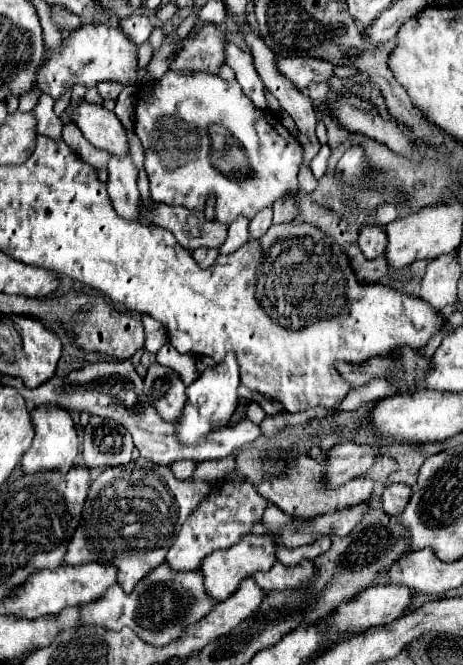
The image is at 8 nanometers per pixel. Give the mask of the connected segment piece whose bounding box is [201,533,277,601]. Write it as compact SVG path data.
M249 533L249 537L245 537L245 541L239 541L233 549L225 549L221 553L211 553L211 557L205 557L201 571L205 573L205 589L209 589L209 595L217 601L225 601L231 593L237 591L237 585L245 579L251 577L257 571L269 571L275 565L277 557L275 557L275 543L269 535L257 535L257 533Z

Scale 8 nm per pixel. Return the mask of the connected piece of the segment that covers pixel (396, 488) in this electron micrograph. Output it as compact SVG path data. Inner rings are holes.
M389 485L383 489L381 493L381 509L393 517L393 515L401 515L407 501L409 501L409 495L411 495L411 487L405 487L405 485Z

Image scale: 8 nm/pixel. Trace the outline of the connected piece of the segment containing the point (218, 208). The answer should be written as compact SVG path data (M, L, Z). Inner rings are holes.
M165 73L159 79L157 89L141 87L137 89L135 107L135 133L145 149L145 171L151 183L151 197L155 203L185 207L189 211L205 211L209 199L215 201L215 221L231 225L239 215L253 219L261 209L273 207L275 201L283 201L297 193L297 169L301 167L301 145L297 139L279 123L279 117L267 113L265 109L255 109L249 97L241 91L237 81L225 81L221 77L207 77L197 73L197 77L181 77L181 73ZM219 123L231 131L247 155L249 171L243 181L227 177L211 161L211 141L207 135L207 125Z

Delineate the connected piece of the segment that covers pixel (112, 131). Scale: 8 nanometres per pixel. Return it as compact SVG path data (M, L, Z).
M81 101L71 117L63 117L63 121L73 121L93 147L103 149L113 157L125 157L125 153L129 153L129 137L125 127L113 111L107 111L101 105Z

